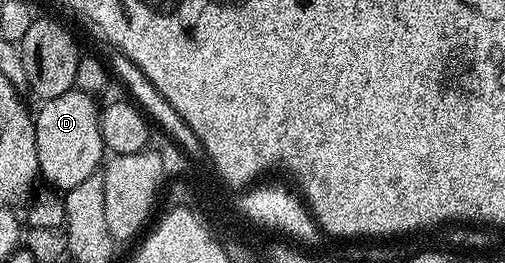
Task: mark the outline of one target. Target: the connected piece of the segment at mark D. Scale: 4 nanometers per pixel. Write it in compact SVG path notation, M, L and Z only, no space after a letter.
M73 90L43 101L39 105L40 113L35 113L40 176L48 179L53 189L67 190L78 186L78 182L86 182L86 178L97 175L105 159L106 149L100 133L101 109L92 100L95 99L89 93Z

